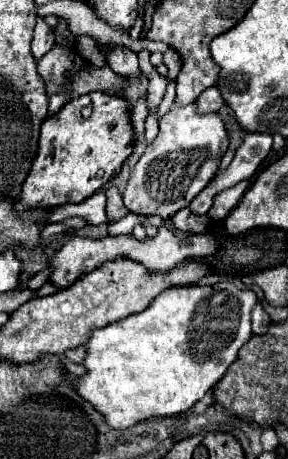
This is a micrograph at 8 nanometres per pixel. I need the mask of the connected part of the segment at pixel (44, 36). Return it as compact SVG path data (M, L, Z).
M38 18L32 38L32 56L40 60L52 46L54 46L54 30L42 18Z

